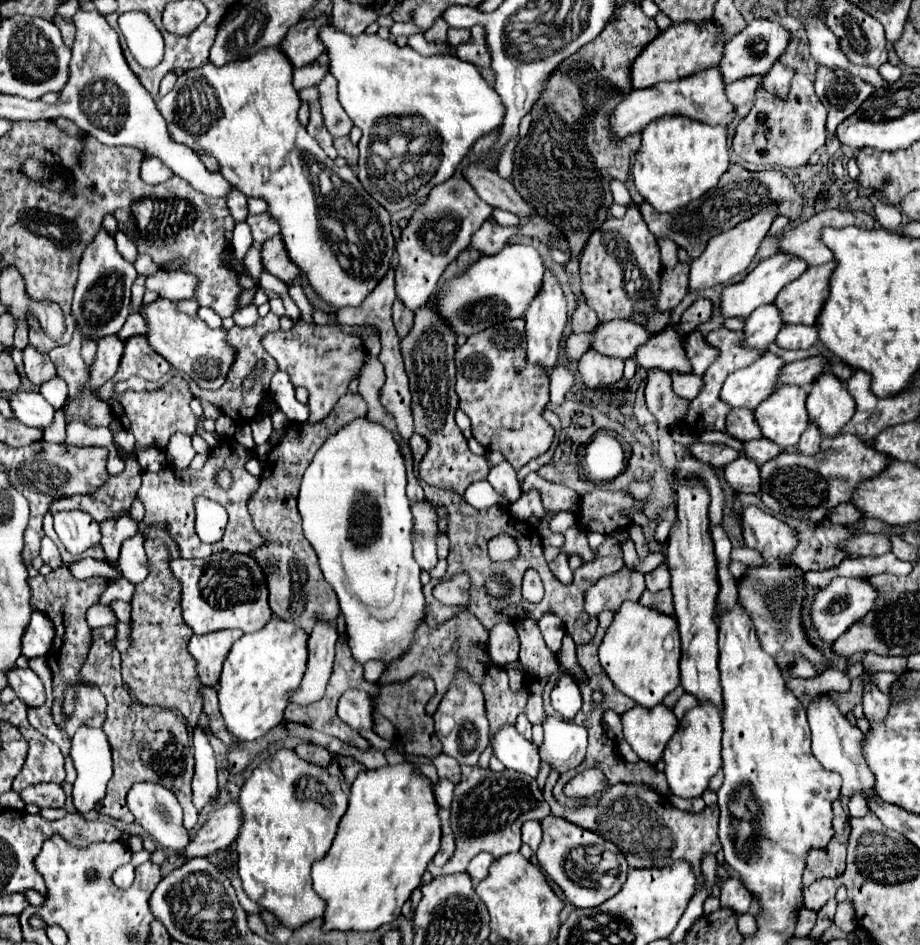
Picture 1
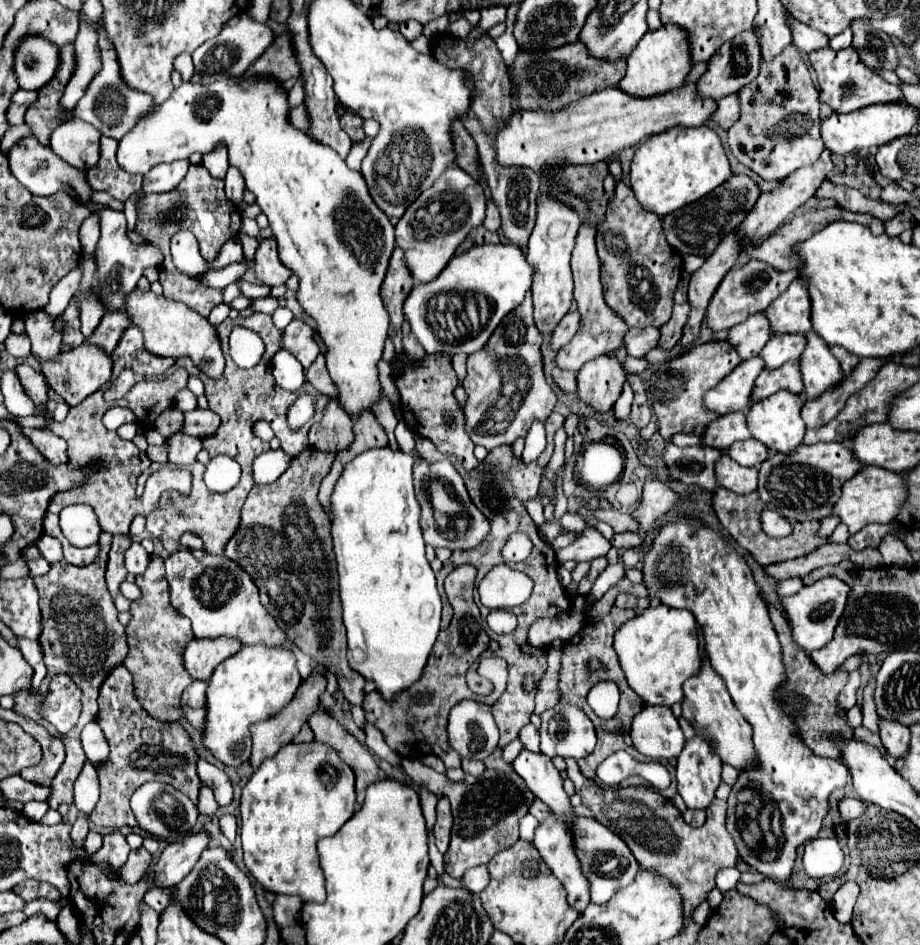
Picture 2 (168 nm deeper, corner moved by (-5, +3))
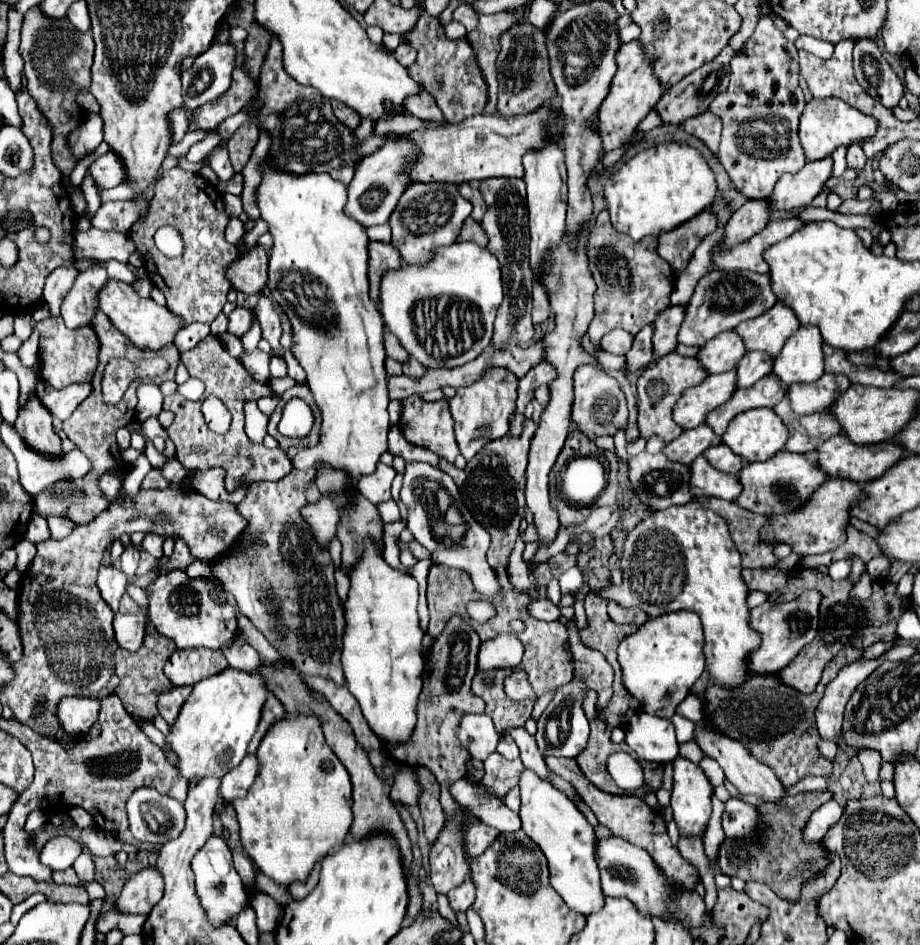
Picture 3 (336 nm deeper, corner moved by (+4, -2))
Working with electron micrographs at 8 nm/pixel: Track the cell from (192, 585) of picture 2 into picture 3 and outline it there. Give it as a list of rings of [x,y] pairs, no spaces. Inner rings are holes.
[[[174,570],[156,578],[148,586],[148,616],[158,634],[172,638],[176,648],[220,648],[236,636],[234,608],[226,602],[226,592],[208,578],[190,578],[182,570]],[[212,592],[220,596],[220,604],[212,600]]]

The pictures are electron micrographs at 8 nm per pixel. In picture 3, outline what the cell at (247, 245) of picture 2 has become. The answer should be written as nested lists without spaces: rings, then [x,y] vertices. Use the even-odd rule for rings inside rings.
[[[232,218],[226,226],[226,238],[230,244],[236,244],[240,240],[240,236],[244,234],[244,224],[238,218]]]

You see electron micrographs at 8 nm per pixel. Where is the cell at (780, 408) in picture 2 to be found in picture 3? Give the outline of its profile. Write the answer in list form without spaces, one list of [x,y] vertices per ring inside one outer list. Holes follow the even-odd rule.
[[[752,408],[738,414],[722,442],[746,462],[766,462],[784,448],[788,428],[772,408]]]

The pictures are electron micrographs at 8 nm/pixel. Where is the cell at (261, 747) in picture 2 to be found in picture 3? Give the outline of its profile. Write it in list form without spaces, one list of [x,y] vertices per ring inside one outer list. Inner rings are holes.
[[[246,756],[240,766],[232,768],[224,778],[222,778],[222,786],[220,786],[220,794],[222,794],[222,804],[220,810],[226,806],[232,806],[234,800],[244,798],[248,788],[252,786],[254,778],[258,774],[258,762],[256,756]]]

